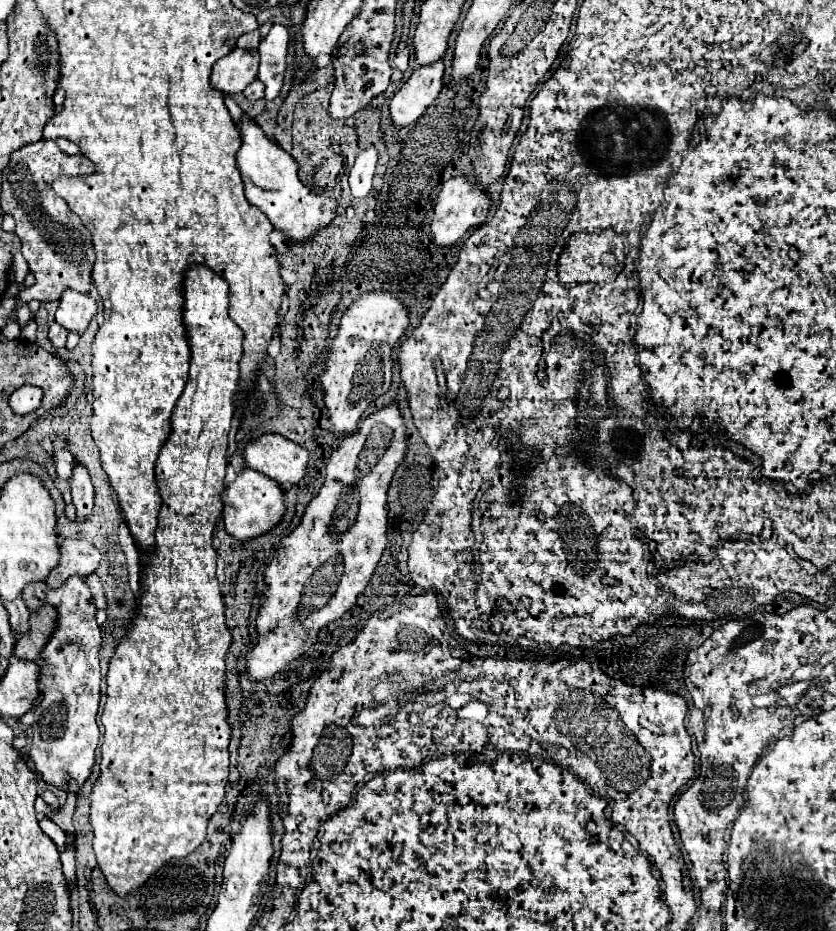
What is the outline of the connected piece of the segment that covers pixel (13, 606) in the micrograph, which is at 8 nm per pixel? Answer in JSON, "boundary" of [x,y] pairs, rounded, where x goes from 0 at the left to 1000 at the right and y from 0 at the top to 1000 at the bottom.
{"boundary":[[[22,640],[19,644],[10,647],[7,649],[7,655],[10,655],[10,668],[12,668],[12,675],[19,679],[19,681],[29,681],[33,677],[33,653],[29,651],[29,644],[26,640]]]}

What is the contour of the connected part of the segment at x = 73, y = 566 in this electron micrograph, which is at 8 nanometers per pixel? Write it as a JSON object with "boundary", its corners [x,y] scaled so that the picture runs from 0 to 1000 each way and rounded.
{"boundary":[[[79,578],[72,584],[72,606],[60,614],[57,632],[74,632],[84,619],[105,619],[120,606],[120,593],[105,580]]]}

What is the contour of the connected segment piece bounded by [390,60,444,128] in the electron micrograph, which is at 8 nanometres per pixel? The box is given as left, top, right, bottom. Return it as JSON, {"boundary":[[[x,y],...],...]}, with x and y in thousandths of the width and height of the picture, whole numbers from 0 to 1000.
{"boundary":[[[529,64],[512,71],[502,71],[490,79],[486,90],[471,101],[467,110],[467,125],[474,135],[488,135],[510,120],[510,116],[524,105],[529,97],[529,82]]]}

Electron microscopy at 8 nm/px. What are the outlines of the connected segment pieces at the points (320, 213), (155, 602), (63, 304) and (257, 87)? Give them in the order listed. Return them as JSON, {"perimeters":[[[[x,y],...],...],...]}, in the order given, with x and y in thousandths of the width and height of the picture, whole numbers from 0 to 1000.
{"perimeters":[[[[292,125],[287,142],[289,157],[282,172],[292,191],[297,217],[311,223],[321,232],[325,243],[335,247],[342,256],[352,260],[371,260],[373,253],[378,253],[402,234],[404,217],[392,211],[380,211],[368,200],[364,200],[356,191],[356,176],[352,174],[352,170],[335,157],[325,155],[306,135],[306,131],[301,131],[297,125]]],[[[232,286],[222,292],[220,301],[220,318],[222,318],[222,331],[220,331],[220,344],[225,352],[230,385],[227,385],[227,404],[222,410],[222,417],[218,425],[211,432],[208,445],[206,445],[206,466],[199,473],[196,481],[191,483],[189,496],[187,496],[187,520],[194,533],[194,546],[189,552],[189,567],[184,571],[187,586],[184,595],[175,597],[172,606],[172,619],[167,621],[175,632],[170,632],[165,640],[165,653],[163,660],[153,672],[153,681],[146,685],[146,690],[139,696],[136,707],[132,709],[129,720],[129,743],[127,743],[127,758],[122,765],[122,778],[127,782],[124,799],[122,799],[122,834],[112,842],[110,849],[110,870],[108,870],[108,885],[112,889],[112,917],[117,924],[117,930],[129,947],[129,952],[146,965],[163,958],[167,952],[175,950],[179,941],[184,941],[196,928],[201,928],[206,922],[220,922],[227,915],[232,915],[244,902],[246,902],[246,889],[254,874],[261,870],[261,866],[268,859],[268,846],[273,842],[273,799],[275,799],[275,778],[273,778],[273,758],[270,758],[270,700],[278,692],[275,677],[268,670],[268,644],[263,638],[261,621],[258,621],[258,591],[254,589],[254,571],[258,565],[258,559],[266,550],[266,537],[263,531],[268,528],[268,509],[270,509],[270,481],[273,481],[273,464],[275,464],[275,451],[278,451],[278,425],[285,419],[285,389],[289,385],[289,367],[292,359],[285,352],[282,346],[273,339],[273,305],[261,294],[256,294],[246,286]]],[[[79,311],[67,333],[67,346],[74,352],[79,352],[79,357],[91,357],[98,361],[112,337],[115,337],[115,322],[110,318]]],[[[304,86],[304,88],[292,97],[292,103],[294,103],[297,107],[311,107],[311,105],[316,105],[313,88],[311,88],[311,86]]]]}

